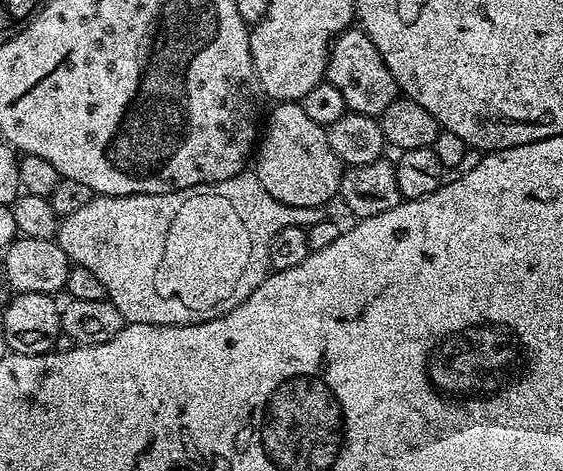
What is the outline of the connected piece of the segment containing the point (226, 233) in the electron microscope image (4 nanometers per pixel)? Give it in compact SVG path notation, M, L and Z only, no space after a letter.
M244 173L229 177L225 181L203 183L200 187L190 187L184 191L174 191L164 195L95 195L89 201L89 205L77 209L77 213L62 216L57 241L74 266L84 267L97 277L104 286L106 298L110 299L113 306L123 314L127 323L184 327L190 323L204 323L206 319L216 319L229 313L237 305L241 305L241 301L245 301L249 293L253 293L253 289L257 289L257 285L261 285L269 274L268 247L271 239L277 237L278 233L287 226L306 229L323 218L325 218L324 208L285 205L271 196L254 173Z

